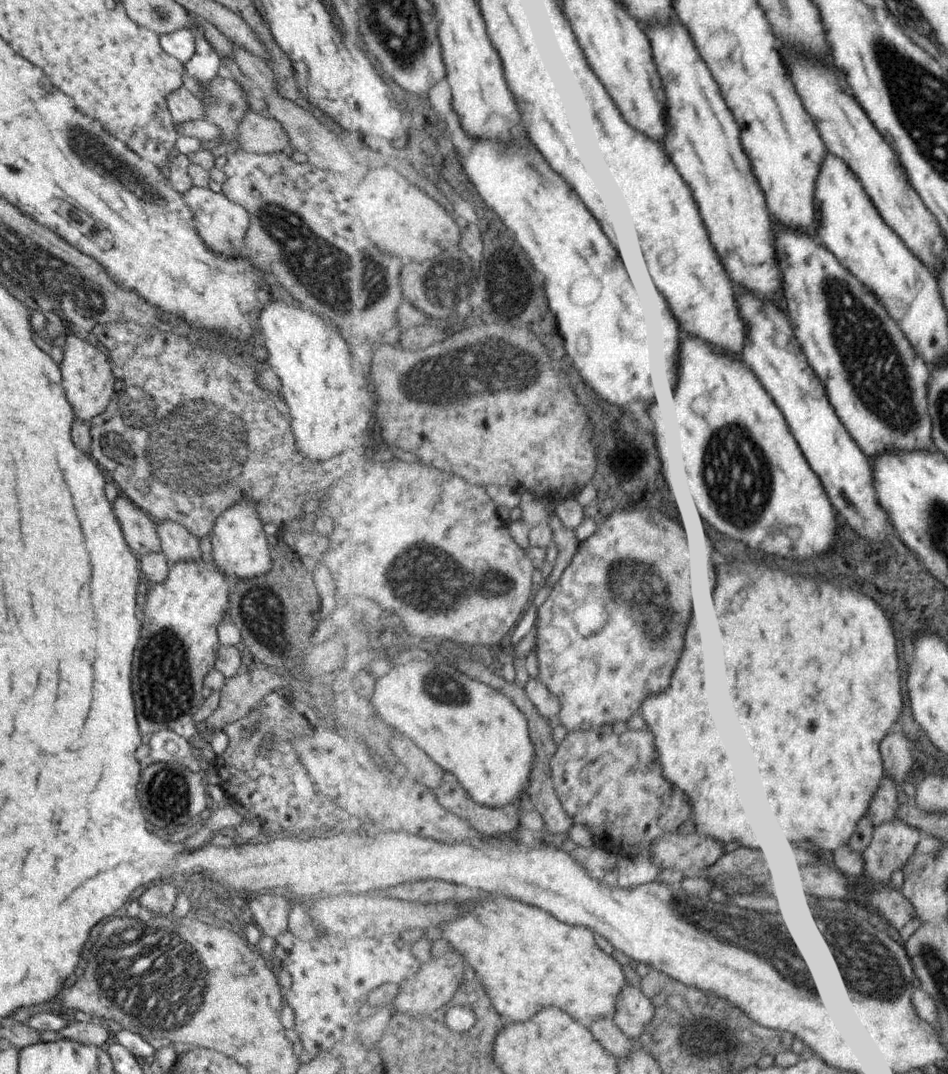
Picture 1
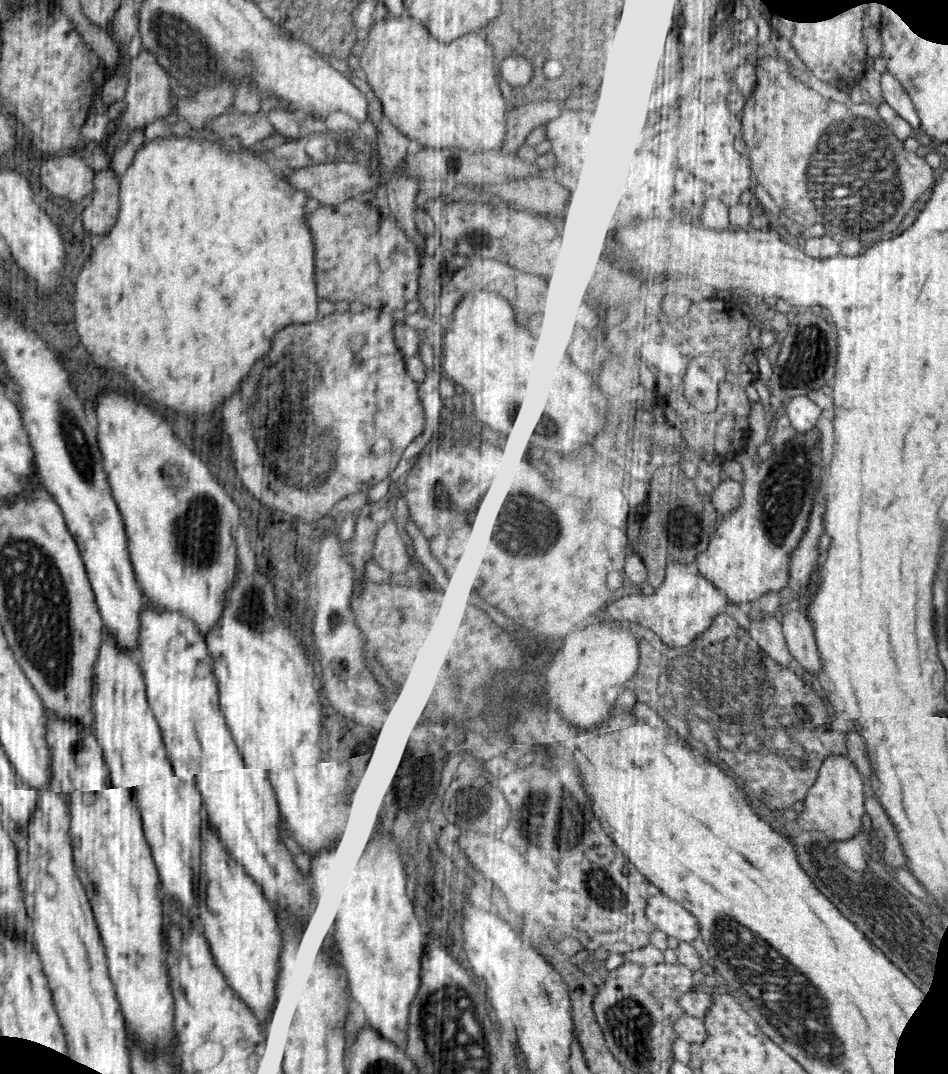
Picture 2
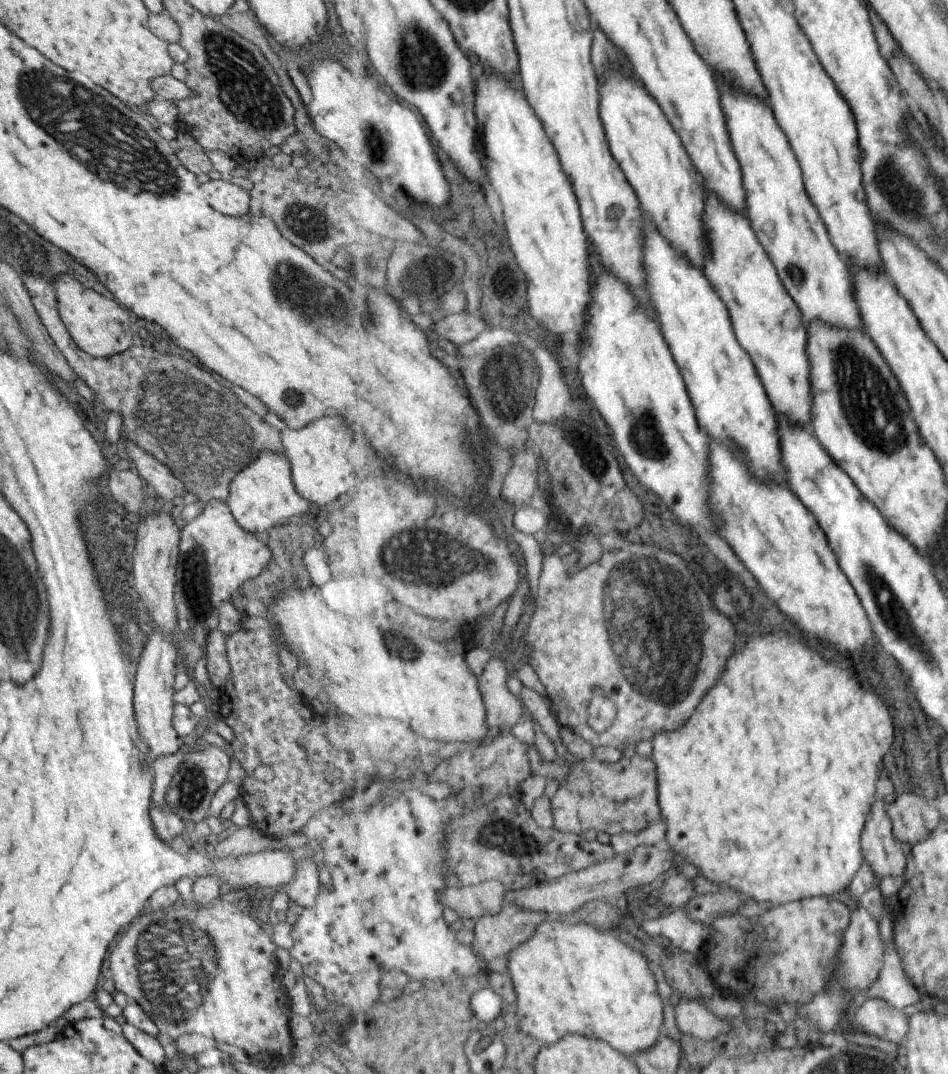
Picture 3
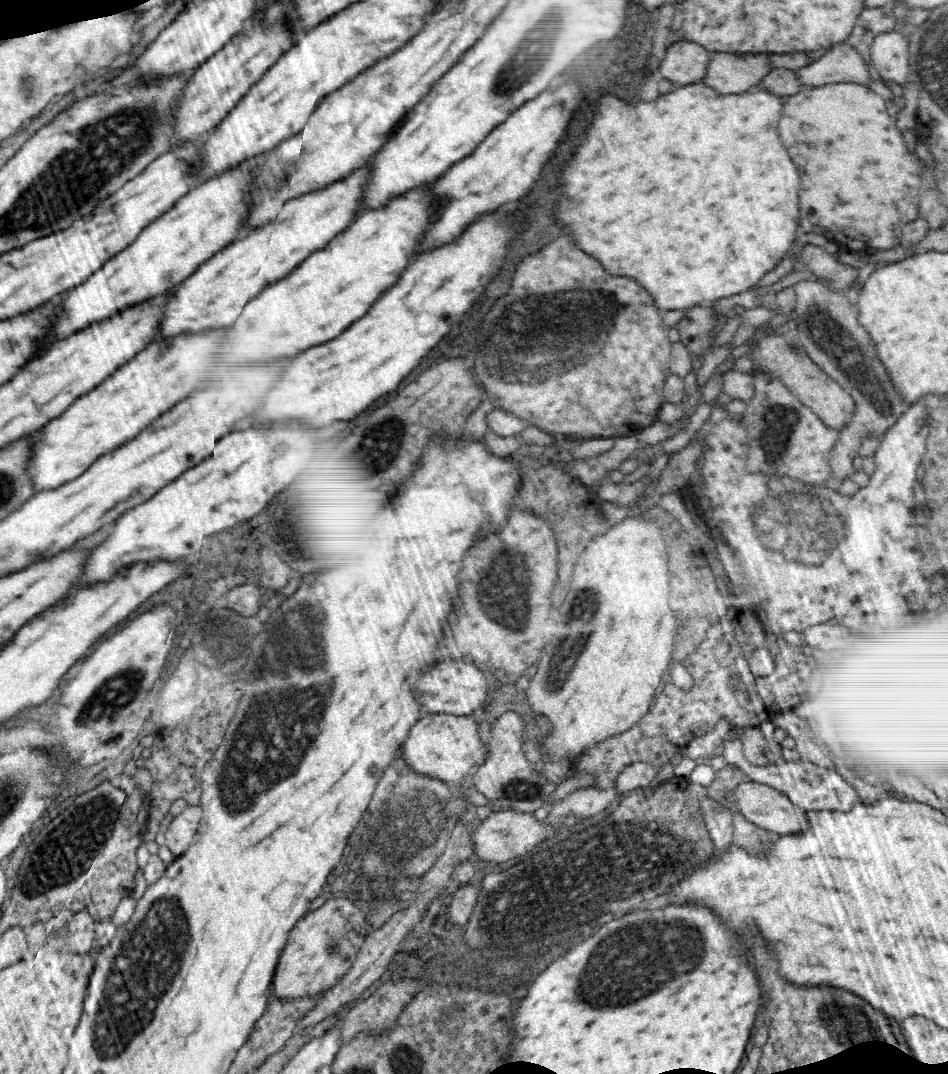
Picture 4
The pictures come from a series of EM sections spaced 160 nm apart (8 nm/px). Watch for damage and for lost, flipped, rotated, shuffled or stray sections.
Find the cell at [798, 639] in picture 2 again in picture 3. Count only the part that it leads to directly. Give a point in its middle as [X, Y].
[125, 487]

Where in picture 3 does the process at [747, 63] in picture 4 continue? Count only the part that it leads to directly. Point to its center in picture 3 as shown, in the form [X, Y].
[885, 855]

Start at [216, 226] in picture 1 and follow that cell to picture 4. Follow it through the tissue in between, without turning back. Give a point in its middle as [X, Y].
[182, 830]

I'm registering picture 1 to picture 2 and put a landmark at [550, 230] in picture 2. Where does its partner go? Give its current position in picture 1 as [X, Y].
[420, 857]

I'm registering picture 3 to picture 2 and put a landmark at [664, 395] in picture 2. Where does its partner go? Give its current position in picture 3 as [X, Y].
[317, 718]

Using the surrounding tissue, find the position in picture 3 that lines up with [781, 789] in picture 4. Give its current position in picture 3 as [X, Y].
[165, 791]

